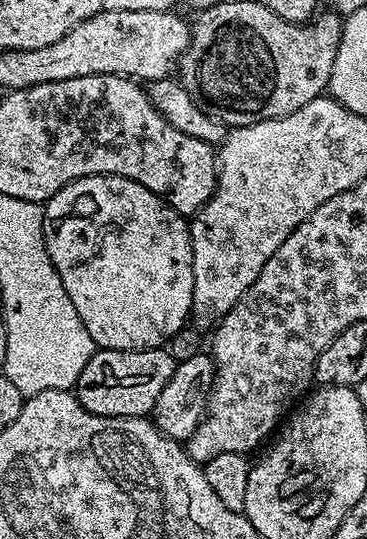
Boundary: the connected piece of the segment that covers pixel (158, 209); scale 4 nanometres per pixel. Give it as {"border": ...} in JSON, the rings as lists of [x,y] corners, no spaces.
{"border":[[[119,175],[74,179],[47,199],[42,213],[48,257],[84,321],[95,348],[103,351],[153,351],[169,344],[187,326],[194,306],[192,245],[187,216],[172,209],[161,195]]]}

